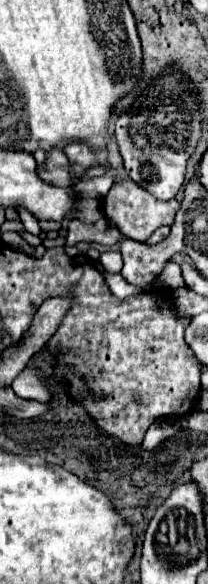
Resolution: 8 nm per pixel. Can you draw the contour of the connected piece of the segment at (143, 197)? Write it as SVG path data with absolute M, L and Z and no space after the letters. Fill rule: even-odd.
M124 176L120 182L114 182L114 186L110 188L110 192L104 196L104 214L106 218L110 218L112 222L116 222L116 226L120 228L120 232L126 238L132 238L136 242L146 242L150 238L150 234L164 226L164 224L172 224L176 210L178 210L178 200L158 200L152 194L148 194L142 186L136 186L136 182L132 182L128 176Z

